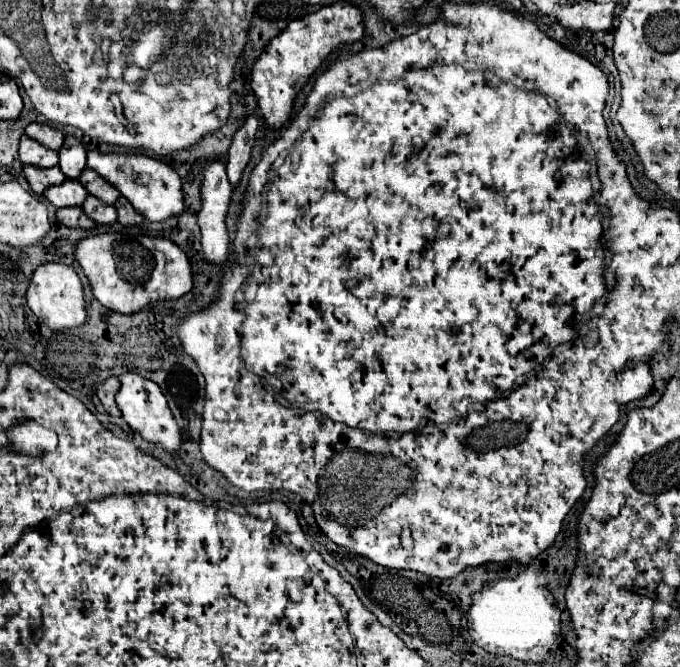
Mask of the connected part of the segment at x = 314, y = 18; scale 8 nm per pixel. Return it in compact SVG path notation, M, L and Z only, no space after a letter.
M335 3L319 9L317 13L305 15L289 27L281 35L269 41L261 57L253 65L251 87L261 111L261 121L265 129L275 131L285 125L293 111L293 101L301 93L307 79L323 65L323 61L341 45L357 43L363 37L363 17L361 11L349 3Z

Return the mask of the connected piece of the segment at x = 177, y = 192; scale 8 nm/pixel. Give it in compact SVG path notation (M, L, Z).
M89 151L87 167L97 171L103 179L107 179L107 183L111 183L125 199L129 199L135 211L149 221L167 221L179 217L185 209L179 175L159 159L147 155L121 155L121 153L103 155L99 151Z

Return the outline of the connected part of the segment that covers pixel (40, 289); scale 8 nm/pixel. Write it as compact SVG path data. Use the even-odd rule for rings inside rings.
M45 263L45 265L37 267L31 277L29 289L27 289L27 305L37 315L37 319L51 329L83 327L87 321L83 283L71 265Z

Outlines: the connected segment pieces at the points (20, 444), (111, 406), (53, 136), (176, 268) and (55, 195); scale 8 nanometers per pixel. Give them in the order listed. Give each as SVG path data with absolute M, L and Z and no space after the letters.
M33 419L15 423L13 427L5 429L5 435L9 439L9 449L17 455L29 455L37 459L49 451L55 451L57 447L57 433Z
M109 377L109 379L105 379L105 381L99 385L99 389L97 389L97 397L101 399L105 411L107 411L109 415L113 415L113 417L121 417L121 411L119 411L117 403L115 403L115 393L119 391L119 385L121 385L121 383L119 383L117 377Z
M31 123L31 125L25 129L25 133L27 133L31 139L39 141L41 145L45 145L45 147L49 147L49 149L53 149L53 151L59 151L59 149L61 149L61 143L63 143L63 139L65 139L61 131L49 127L49 125L41 125L41 123Z
M119 233L93 235L77 245L77 261L87 275L93 295L111 311L137 313L157 301L179 299L193 287L191 265L183 249L161 237L125 239Z
M65 179L65 183L49 187L43 195L59 209L59 207L81 207L87 197L87 191L85 187L81 187L79 181Z

